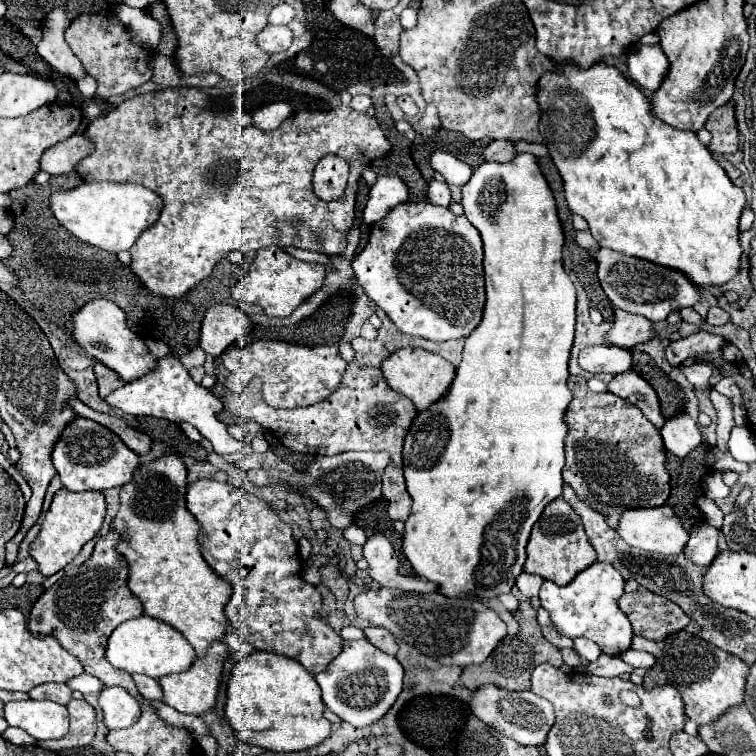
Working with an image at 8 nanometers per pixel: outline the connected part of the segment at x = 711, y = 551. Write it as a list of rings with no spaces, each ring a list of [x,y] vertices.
[[[702,524],[690,532],[684,554],[698,566],[708,566],[718,556],[718,530]]]

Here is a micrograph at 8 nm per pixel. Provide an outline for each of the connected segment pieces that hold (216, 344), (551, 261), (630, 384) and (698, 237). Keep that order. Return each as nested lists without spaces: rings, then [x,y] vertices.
[[[212,306],[202,320],[200,346],[210,356],[220,356],[228,344],[240,338],[250,326],[250,320],[236,306]]]
[[[520,154],[504,164],[492,164],[478,166],[470,180],[462,186],[462,200],[464,216],[478,228],[482,242],[484,242],[484,280],[486,280],[486,306],[482,322],[470,332],[470,336],[464,342],[462,350],[462,362],[456,368],[456,376],[452,384],[448,386],[446,394],[434,402],[428,410],[420,410],[416,414],[416,420],[408,428],[408,434],[404,438],[404,478],[408,494],[412,496],[412,512],[406,520],[404,530],[404,556],[412,564],[414,572],[422,578],[428,578],[440,586],[440,592],[452,598],[460,598],[464,594],[476,594],[482,600],[494,598],[496,594],[510,592],[518,574],[522,572],[524,560],[526,560],[526,544],[532,526],[540,518],[546,504],[550,504],[554,498],[562,494],[562,468],[564,468],[564,438],[568,434],[566,426],[566,412],[572,402],[572,390],[568,388],[568,362],[570,362],[570,350],[574,344],[574,326],[576,326],[576,288],[562,266],[562,244],[564,234],[560,226],[560,218],[556,214],[554,196],[536,164],[536,158],[532,154]]]
[[[634,370],[618,374],[612,378],[612,382],[608,384],[608,392],[628,400],[630,404],[638,406],[642,410],[642,414],[656,424],[656,428],[664,426],[664,416],[660,410],[660,400],[656,390]]]
[[[596,62],[596,64],[592,64],[592,68],[586,68],[586,70],[584,68],[560,68],[560,64],[556,64],[556,70],[546,72],[538,80],[536,96],[538,96],[538,106],[540,106],[540,122],[544,124],[546,146],[552,156],[554,166],[558,168],[558,172],[562,176],[566,202],[568,202],[572,214],[586,218],[590,232],[600,246],[612,248],[612,250],[628,254],[628,256],[638,256],[638,258],[650,260],[654,264],[676,268],[676,270],[684,272],[698,286],[724,284],[736,276],[738,266],[740,266],[740,254],[742,254],[742,248],[738,244],[738,220],[740,220],[742,208],[746,204],[746,196],[744,196],[742,188],[738,188],[730,182],[726,170],[712,158],[712,154],[706,150],[706,146],[698,140],[698,136],[694,132],[684,132],[684,130],[672,128],[672,126],[664,124],[658,116],[652,116],[652,104],[644,96],[644,92],[640,88],[636,88],[636,84],[632,84],[618,68],[608,66],[604,62]]]

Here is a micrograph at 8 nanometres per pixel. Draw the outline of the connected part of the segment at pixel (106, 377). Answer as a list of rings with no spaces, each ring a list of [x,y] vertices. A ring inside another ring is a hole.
[[[100,362],[94,364],[94,374],[96,374],[98,386],[100,386],[100,398],[106,398],[112,390],[116,390],[116,388],[120,388],[124,384],[124,380],[116,372],[112,372],[110,368],[106,368]]]

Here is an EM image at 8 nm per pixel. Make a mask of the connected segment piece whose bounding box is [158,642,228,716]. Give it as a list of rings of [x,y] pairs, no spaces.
[[[214,642],[208,652],[206,658],[196,660],[194,666],[190,666],[186,672],[182,674],[168,674],[158,678],[158,684],[162,686],[162,702],[176,708],[182,714],[192,714],[192,716],[202,716],[208,710],[212,710],[214,702],[216,702],[216,694],[218,694],[218,684],[220,684],[220,674],[222,674],[222,664],[228,658],[228,648],[224,642]]]

